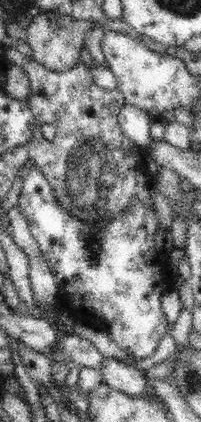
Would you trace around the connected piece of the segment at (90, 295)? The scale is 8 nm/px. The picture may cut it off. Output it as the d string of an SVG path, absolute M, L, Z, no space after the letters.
M32 167L24 175L23 186L18 198L17 207L21 210L22 214L24 214L24 218L26 218L27 223L29 224L31 234L36 239L40 250L46 255L50 271L54 276L56 284L58 284L59 290L57 296L59 299L57 300L56 306L59 310L64 312L68 311L68 314L74 318L75 322L79 322L86 326L94 326L95 328L98 328L98 330L108 333L110 338L118 345L118 347L120 347L120 349L122 349L122 351L128 352L130 358L134 357L134 359L139 360L153 355L159 346L161 338L167 334L170 325L166 319L166 315L162 313L161 296L165 292L176 290L179 284L178 276L174 277L174 273L170 273L169 270L169 249L160 249L154 245L154 234L156 234L156 230L158 230L158 215L156 214L153 204L144 206L137 198L134 198L134 200L128 204L126 212L120 212L120 214L112 216L112 218L106 220L106 222L88 224L87 222L82 222L82 220L78 218L69 216L69 214L58 204L55 192L46 180L46 177L41 173L41 170Z

